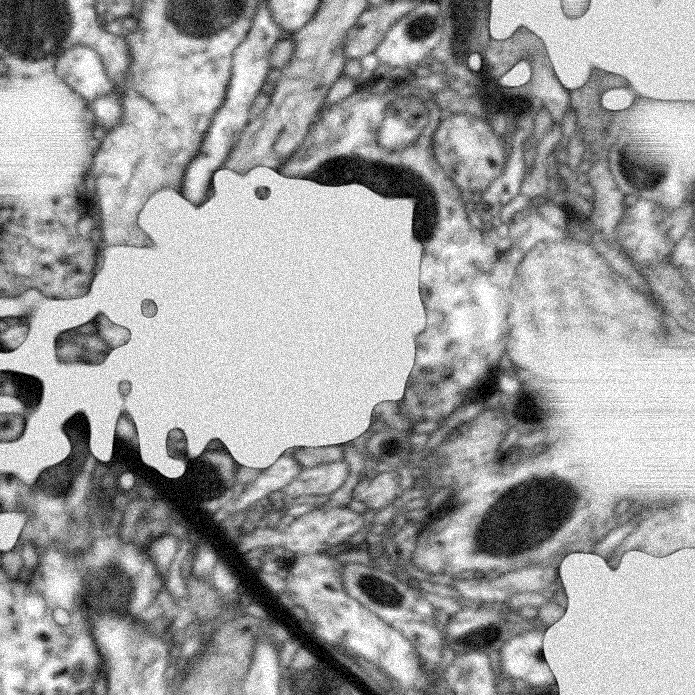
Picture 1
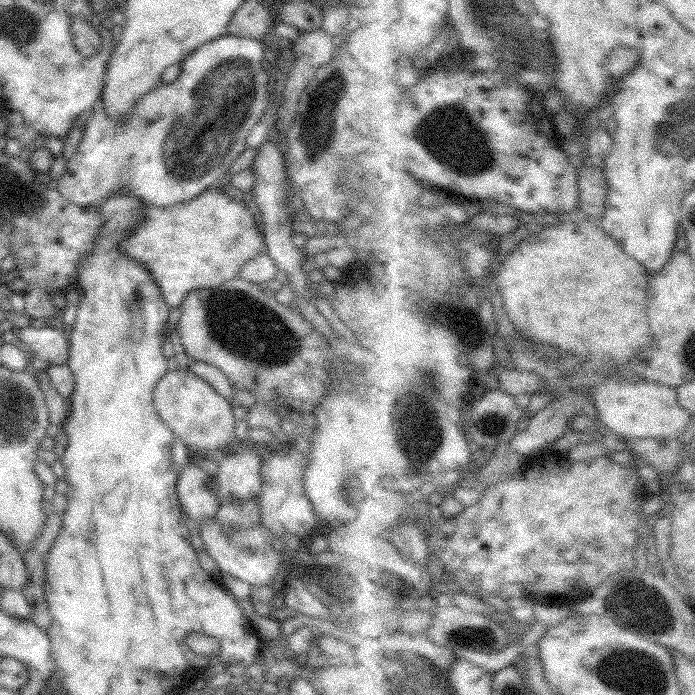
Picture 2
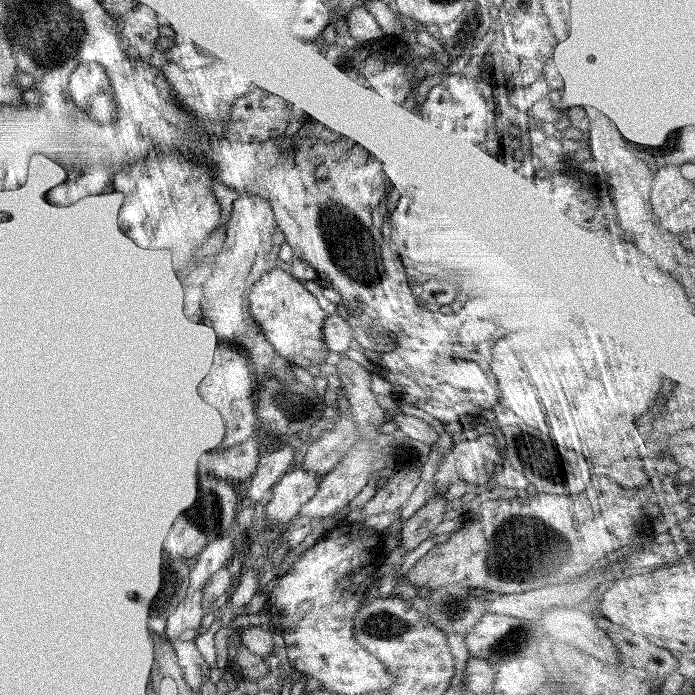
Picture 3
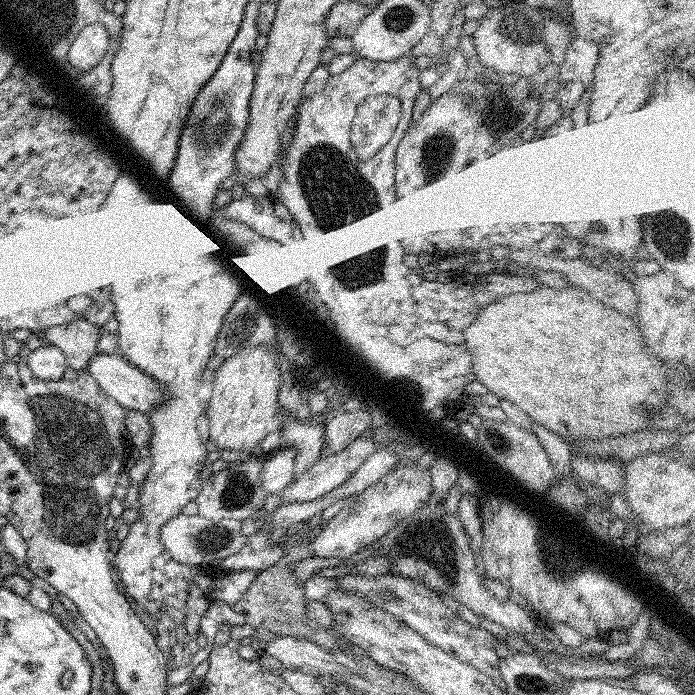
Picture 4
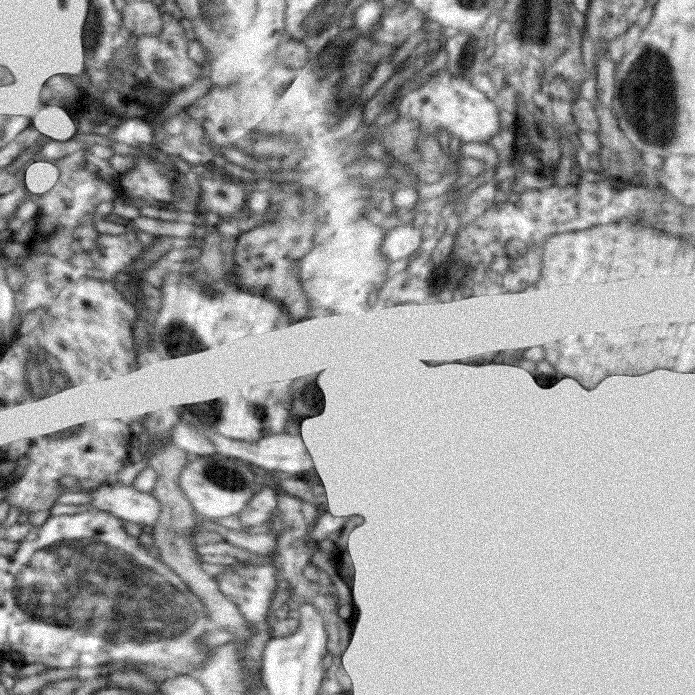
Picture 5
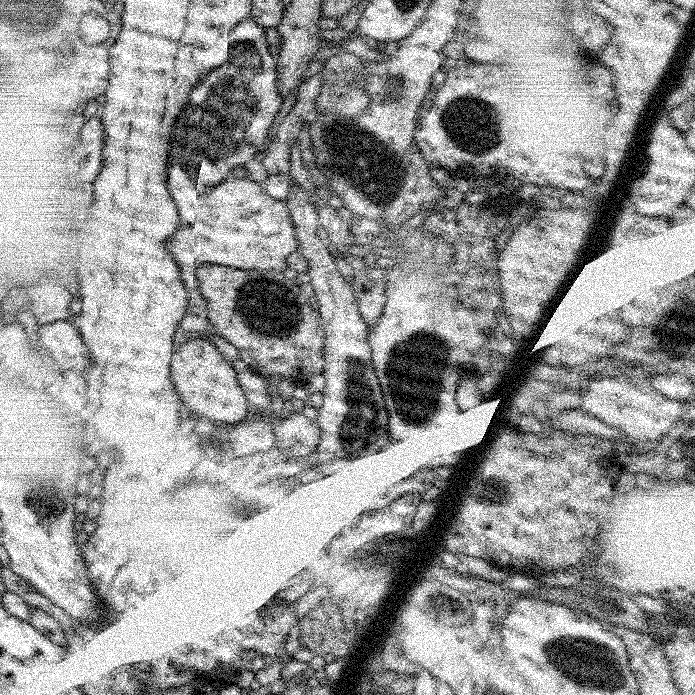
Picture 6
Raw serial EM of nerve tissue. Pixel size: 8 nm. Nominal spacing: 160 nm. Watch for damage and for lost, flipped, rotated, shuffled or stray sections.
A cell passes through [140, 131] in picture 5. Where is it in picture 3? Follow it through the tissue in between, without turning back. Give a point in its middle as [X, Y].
[97, 179]

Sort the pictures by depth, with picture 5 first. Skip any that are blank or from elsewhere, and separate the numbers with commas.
5, 3, 1, 4, 6, 2

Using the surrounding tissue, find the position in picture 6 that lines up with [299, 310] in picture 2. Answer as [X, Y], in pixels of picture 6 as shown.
[318, 293]

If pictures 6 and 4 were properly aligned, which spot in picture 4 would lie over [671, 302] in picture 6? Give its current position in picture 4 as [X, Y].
[693, 357]

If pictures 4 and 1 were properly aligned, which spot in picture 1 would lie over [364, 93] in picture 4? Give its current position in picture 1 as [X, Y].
[384, 100]

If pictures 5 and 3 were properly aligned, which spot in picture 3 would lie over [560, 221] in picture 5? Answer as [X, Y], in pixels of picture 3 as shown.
[515, 331]

